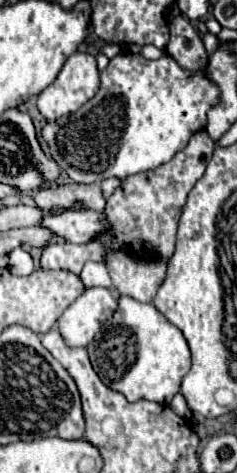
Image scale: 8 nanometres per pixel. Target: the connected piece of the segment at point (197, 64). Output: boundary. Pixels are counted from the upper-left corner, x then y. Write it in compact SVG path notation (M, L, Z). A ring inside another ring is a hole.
M177 16L169 22L169 44L167 44L167 54L185 70L197 72L207 66L207 52L203 46L201 36L195 32L195 28L189 24L185 16Z

